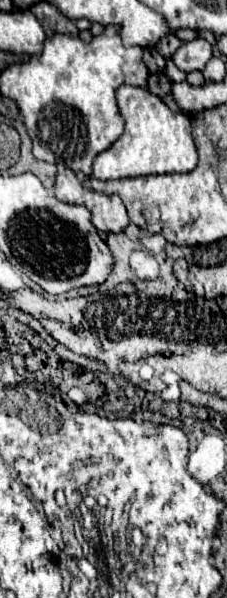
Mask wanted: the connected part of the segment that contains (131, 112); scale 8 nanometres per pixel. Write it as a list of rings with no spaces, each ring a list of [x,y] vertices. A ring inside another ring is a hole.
[[[121,85],[117,89],[117,103],[121,117],[125,119],[125,133],[115,141],[111,149],[95,157],[95,179],[105,181],[155,173],[187,173],[197,167],[197,151],[191,139],[189,115],[171,111],[157,95],[133,85]]]

